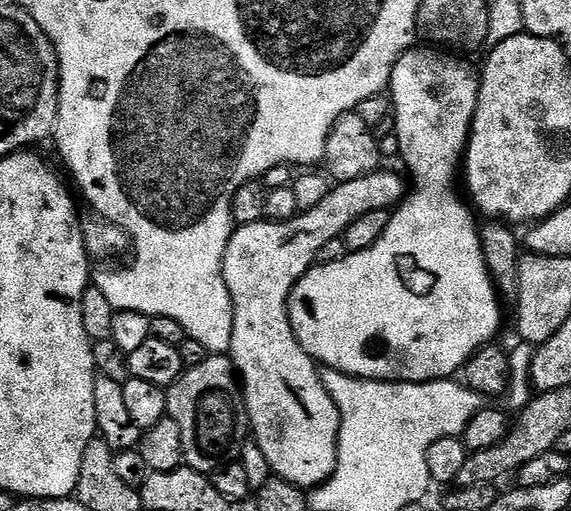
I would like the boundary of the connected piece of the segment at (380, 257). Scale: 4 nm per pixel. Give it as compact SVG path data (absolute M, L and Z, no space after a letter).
M413 46L408 51L403 52L398 58L398 62L392 67L392 83L390 85L390 95L392 98L392 106L394 109L394 124L396 120L396 128L394 128L394 135L398 138L400 143L400 160L402 164L408 167L408 172L412 175L412 184L410 180L410 191L407 193L406 199L391 213L388 225L386 226L386 234L382 234L382 238L378 238L378 242L374 242L374 246L370 246L366 250L361 252L348 252L344 254L341 260L332 260L329 264L323 264L323 262L317 263L307 274L303 276L301 280L296 283L292 296L288 300L288 317L292 323L292 329L294 334L298 338L300 348L306 350L306 354L310 357L317 365L325 368L333 368L338 370L343 376L355 376L358 380L379 380L381 382L395 382L397 384L429 384L432 380L447 380L455 377L457 373L463 369L464 364L469 358L476 353L479 348L484 347L485 344L491 344L497 339L496 335L500 332L500 306L502 306L502 300L497 293L495 282L492 281L491 275L487 270L487 264L483 258L483 248L480 245L481 241L481 229L476 224L477 217L474 215L473 209L460 201L460 192L456 189L456 180L458 184L458 173L462 168L462 161L464 158L465 151L468 146L468 135L472 133L472 119L476 113L476 103L478 102L478 94L480 93L480 81L477 73L472 73L466 65L463 64L463 59L457 58L452 54L445 54L443 51L437 50L431 46Z

